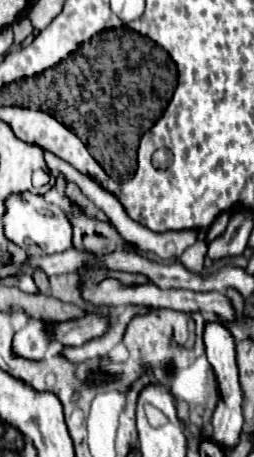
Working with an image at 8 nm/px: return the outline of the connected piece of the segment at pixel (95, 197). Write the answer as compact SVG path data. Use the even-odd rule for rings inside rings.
M45 150L45 162L49 164L49 172L51 172L51 174L59 174L59 172L61 172L69 182L75 182L75 184L81 188L81 192L83 192L95 206L99 206L99 208L107 214L109 222L111 222L113 228L119 232L121 240L127 242L127 244L133 244L133 248L135 248L137 252L155 254L155 256L161 258L161 260L171 260L171 258L179 258L189 246L195 244L195 240L197 240L197 230L179 230L179 232L163 232L163 234L155 234L155 232L151 232L149 228L145 228L145 226L133 222L133 220L125 214L123 206L119 204L119 200L117 200L113 194L105 192L99 184L95 184L89 176L77 172L77 170L75 170L71 164L67 164L65 160L61 160L61 158L57 158L55 154L51 154L51 152Z

